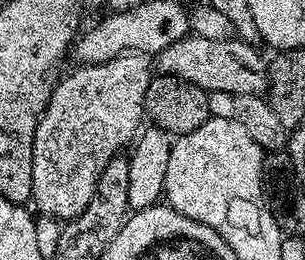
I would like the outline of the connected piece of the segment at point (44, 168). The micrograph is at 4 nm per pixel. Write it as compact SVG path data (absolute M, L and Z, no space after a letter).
M122 53L119 57L96 65L79 65L56 84L37 123L33 139L33 175L29 197L35 200L34 208L39 208L40 214L63 223L81 215L81 211L89 207L93 191L97 191L97 179L101 179L101 171L105 171L112 159L120 156L136 140L141 129L139 120L142 122L145 117L145 91L153 76L152 62L150 65L147 61L150 60L141 53Z

